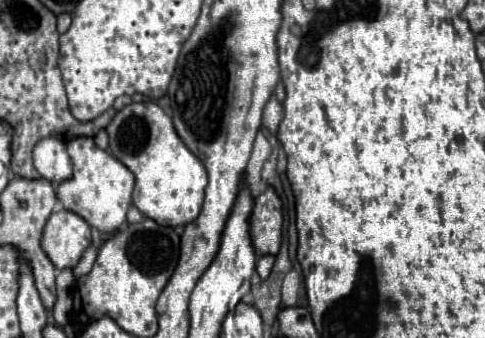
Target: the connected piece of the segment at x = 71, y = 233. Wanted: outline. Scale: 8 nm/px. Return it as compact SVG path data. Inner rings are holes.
M62 209L58 213L52 213L50 219L46 221L44 233L42 233L42 249L48 255L48 259L54 263L58 269L72 269L80 261L82 253L90 247L90 225L76 213Z

